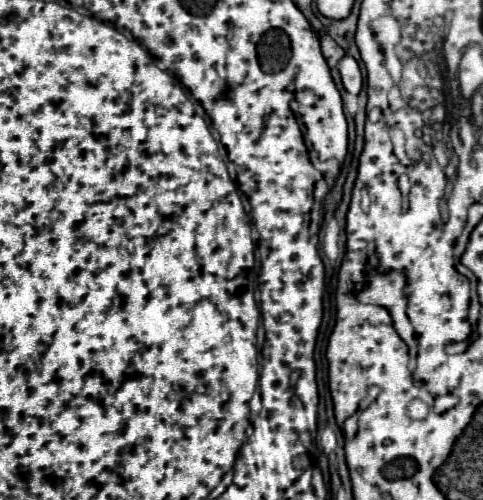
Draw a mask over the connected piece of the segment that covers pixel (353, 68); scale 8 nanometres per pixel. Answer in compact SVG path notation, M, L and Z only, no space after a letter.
M343 56L339 62L339 74L341 74L345 90L349 94L357 96L361 92L361 86L363 86L363 76L361 76L359 64L351 56Z

